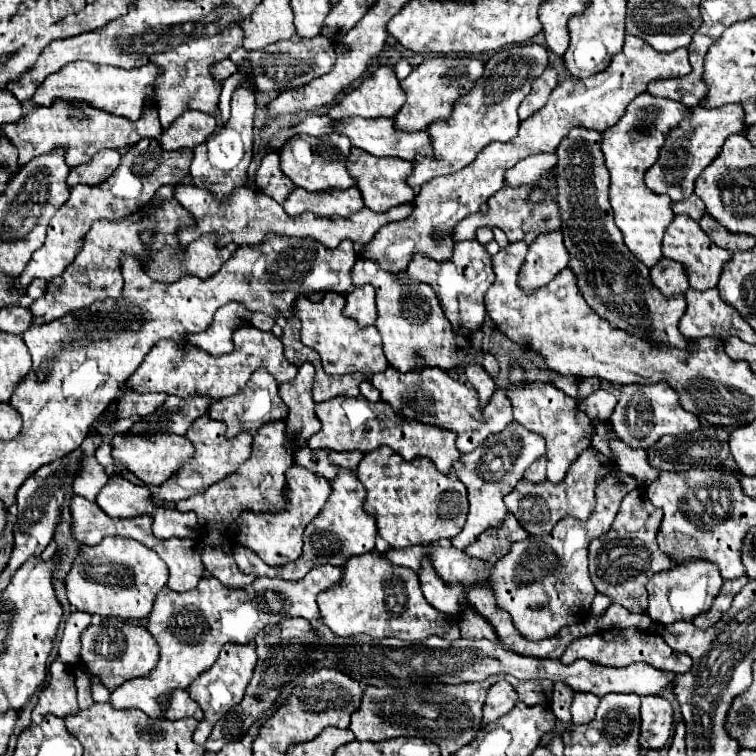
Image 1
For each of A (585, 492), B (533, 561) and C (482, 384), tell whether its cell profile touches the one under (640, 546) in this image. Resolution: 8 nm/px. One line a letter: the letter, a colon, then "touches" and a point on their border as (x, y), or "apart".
A: apart
B: touches (603, 534)
C: apart

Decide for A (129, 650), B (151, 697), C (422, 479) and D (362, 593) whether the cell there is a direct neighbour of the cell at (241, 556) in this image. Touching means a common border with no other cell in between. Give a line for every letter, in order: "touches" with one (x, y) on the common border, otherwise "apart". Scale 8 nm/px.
A: apart
B: touches (285, 579)
C: touches (364, 501)
D: touches (355, 554)

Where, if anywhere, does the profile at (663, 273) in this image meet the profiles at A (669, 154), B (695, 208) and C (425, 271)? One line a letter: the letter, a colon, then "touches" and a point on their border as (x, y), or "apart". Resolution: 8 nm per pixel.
A: apart
B: apart
C: apart

